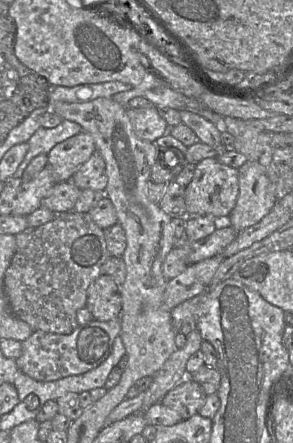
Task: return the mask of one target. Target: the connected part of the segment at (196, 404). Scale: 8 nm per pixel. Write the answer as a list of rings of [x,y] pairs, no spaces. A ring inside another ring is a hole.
[[[187,376],[171,389],[160,402],[186,420],[198,413],[205,403],[206,396],[201,385]]]

